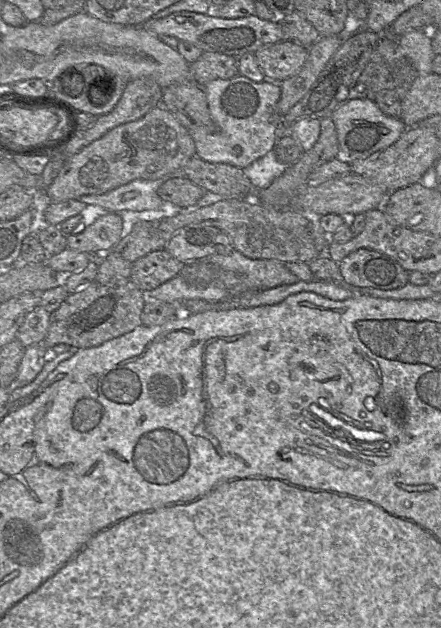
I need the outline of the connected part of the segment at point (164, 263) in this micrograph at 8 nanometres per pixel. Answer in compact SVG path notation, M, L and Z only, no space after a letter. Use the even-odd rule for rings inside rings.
M166 249L155 250L132 263L130 280L143 292L153 290L179 275L184 264Z

